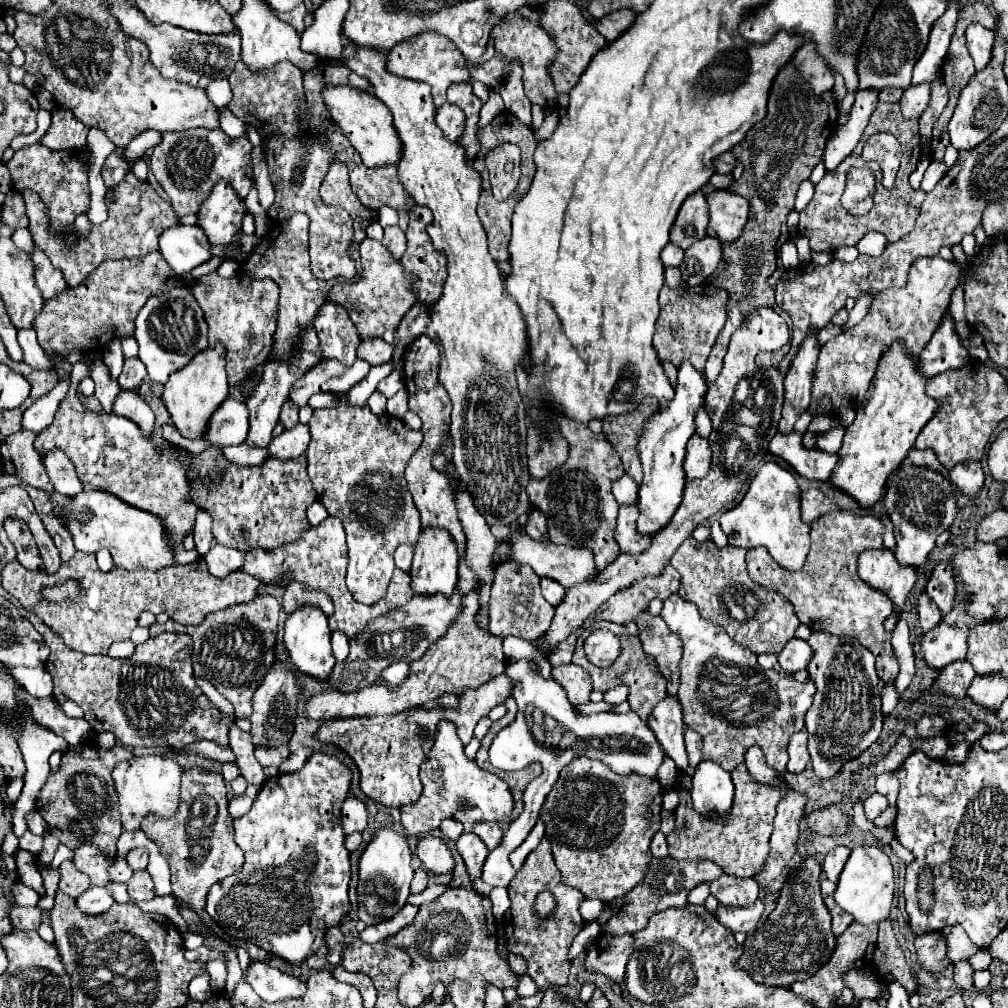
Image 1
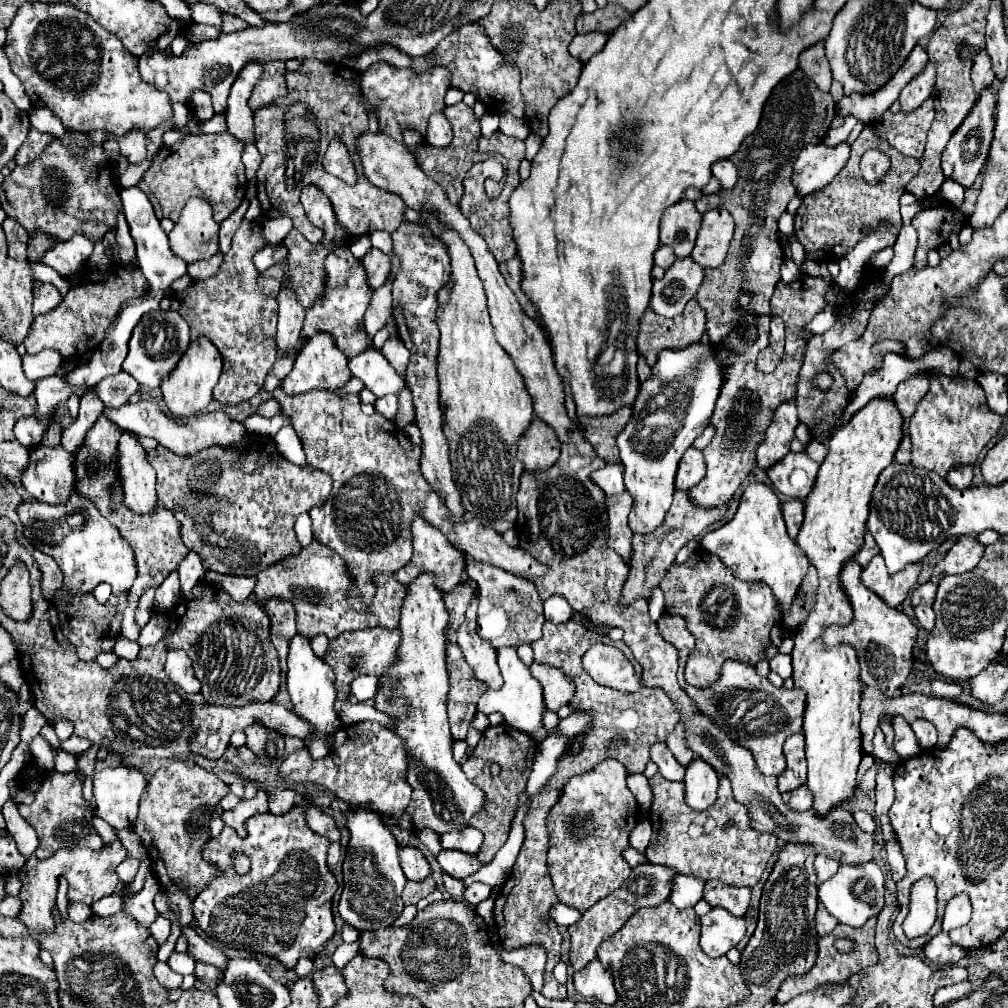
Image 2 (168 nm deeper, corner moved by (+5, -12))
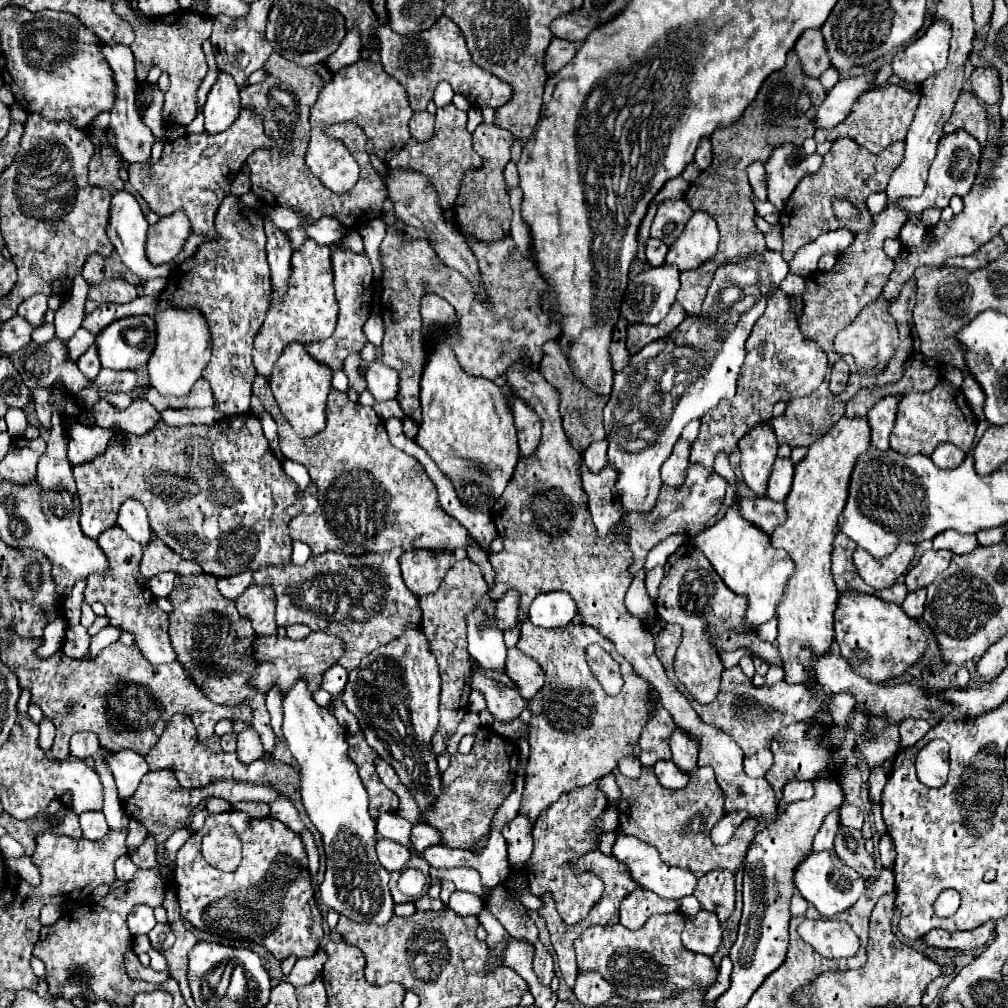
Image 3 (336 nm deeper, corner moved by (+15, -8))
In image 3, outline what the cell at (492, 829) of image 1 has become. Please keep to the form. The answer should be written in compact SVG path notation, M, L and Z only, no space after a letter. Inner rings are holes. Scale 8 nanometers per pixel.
M417 824L417 826L413 826L409 838L411 838L413 850L419 852L419 854L421 854L425 848L435 846L435 844L441 842L441 834L439 834L433 826L429 826L429 824Z

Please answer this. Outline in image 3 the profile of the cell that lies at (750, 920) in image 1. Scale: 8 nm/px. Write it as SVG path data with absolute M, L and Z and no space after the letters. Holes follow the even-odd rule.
M701 910L693 918L685 918L681 940L691 952L713 956L721 944L723 928L713 912Z

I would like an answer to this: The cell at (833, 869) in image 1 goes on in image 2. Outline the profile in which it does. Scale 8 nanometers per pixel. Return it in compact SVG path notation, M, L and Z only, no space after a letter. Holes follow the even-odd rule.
M819 854L819 856L815 858L815 870L817 870L819 882L829 880L829 878L837 872L837 868L839 868L839 862L833 860L833 858L827 858L827 856L823 856L823 854Z

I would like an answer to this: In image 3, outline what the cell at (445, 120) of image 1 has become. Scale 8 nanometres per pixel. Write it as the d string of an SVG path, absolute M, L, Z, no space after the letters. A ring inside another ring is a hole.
M427 110L415 112L413 118L409 120L409 132L417 142L425 142L433 136L433 124L435 124L435 116L429 114Z

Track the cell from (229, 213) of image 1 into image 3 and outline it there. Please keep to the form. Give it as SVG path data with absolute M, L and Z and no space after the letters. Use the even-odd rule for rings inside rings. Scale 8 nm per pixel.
M175 212L171 216L161 218L147 232L145 254L149 256L149 262L155 266L171 262L181 252L189 234L191 224L185 212Z

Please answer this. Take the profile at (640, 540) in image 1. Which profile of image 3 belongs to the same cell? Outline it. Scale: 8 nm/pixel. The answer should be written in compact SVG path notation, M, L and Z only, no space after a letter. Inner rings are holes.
M581 464L579 472L581 472L583 490L589 496L587 506L591 512L591 520L593 520L599 536L607 536L611 526L615 526L623 518L623 508L621 508L621 502L617 500L617 492L615 492L617 472L609 464L605 464L605 468L601 472L589 472L589 468L585 468L585 464Z

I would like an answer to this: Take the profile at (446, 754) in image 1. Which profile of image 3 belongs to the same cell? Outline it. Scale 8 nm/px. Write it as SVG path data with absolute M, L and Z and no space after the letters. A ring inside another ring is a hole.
M407 628L403 638L397 638L385 646L375 648L369 656L361 660L357 668L349 672L349 680L341 696L347 710L355 714L367 738L367 744L395 768L401 782L415 796L421 812L427 812L427 808L431 808L441 796L441 774L437 772L437 760L429 750L431 736L435 734L439 722L439 692L441 692L441 678L439 678L437 662L429 652L429 642L423 636L421 628Z

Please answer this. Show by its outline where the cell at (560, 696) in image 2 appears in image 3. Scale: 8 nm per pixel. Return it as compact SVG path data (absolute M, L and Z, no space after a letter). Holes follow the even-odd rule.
M519 648L507 650L505 674L515 682L517 690L521 692L521 696L525 700L531 700L545 682L545 672L541 672L537 662L533 658L525 656Z

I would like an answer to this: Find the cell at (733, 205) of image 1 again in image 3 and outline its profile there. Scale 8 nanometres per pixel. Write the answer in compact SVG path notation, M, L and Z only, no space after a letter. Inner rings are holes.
M695 212L681 236L669 246L665 262L677 266L679 272L699 268L717 252L717 244L719 232L715 220L705 212Z

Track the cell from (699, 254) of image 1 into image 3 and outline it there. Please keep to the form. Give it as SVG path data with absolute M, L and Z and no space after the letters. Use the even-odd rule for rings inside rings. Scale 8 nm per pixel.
M663 264L659 268L647 268L647 270L635 274L629 280L629 288L625 292L625 300L621 300L621 316L629 324L655 326L667 316L671 304L675 302L677 290L679 290L679 270L675 266Z

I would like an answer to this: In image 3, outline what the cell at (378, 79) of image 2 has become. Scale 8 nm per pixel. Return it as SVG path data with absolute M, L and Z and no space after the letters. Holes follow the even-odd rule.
M357 60L345 68L341 68L339 72L333 74L333 80L329 84L325 84L325 88L321 88L321 96L317 98L317 104L313 104L311 114L309 114L309 122L313 128L325 128L337 122L355 122L369 140L373 140L373 152L377 154L379 160L389 162L411 138L407 122L413 116L413 110L409 106L409 100L405 96L405 88L393 80L391 76L385 74L385 70L381 68L381 62L371 62L371 60Z

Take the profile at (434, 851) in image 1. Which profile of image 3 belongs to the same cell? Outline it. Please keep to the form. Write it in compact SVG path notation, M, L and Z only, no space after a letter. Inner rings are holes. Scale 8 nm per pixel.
M379 838L377 840L377 856L379 856L381 866L387 868L387 872L397 872L397 870L405 868L405 864L411 858L411 852L403 844L397 844L387 838Z

